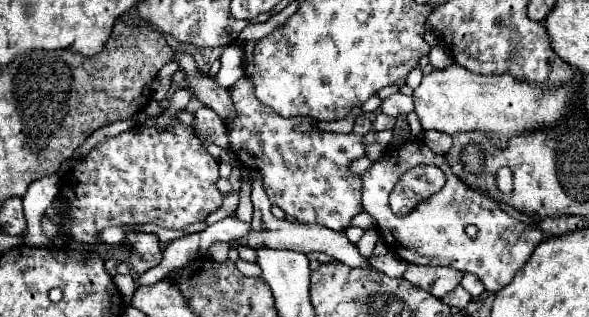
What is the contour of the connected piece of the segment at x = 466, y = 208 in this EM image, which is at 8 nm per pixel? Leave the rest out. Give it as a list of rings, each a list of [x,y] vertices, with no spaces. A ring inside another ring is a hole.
[[[420,139],[408,141],[406,145],[402,145],[402,149],[388,149],[384,157],[364,173],[362,181],[364,211],[374,217],[384,243],[388,241],[388,247],[400,259],[414,265],[446,265],[462,273],[474,273],[482,279],[486,289],[494,293],[512,281],[514,273],[528,261],[536,245],[544,241],[542,231],[538,231],[536,227],[514,221],[510,215],[498,209],[498,205],[492,199],[482,197],[476,191],[466,191],[466,185],[460,183],[460,179],[452,173],[444,157],[432,153]],[[422,163],[432,163],[444,171],[444,189],[430,197],[430,201],[418,205],[414,213],[406,217],[394,217],[394,213],[388,207],[388,193],[392,191],[400,175]],[[466,225],[478,227],[476,239],[470,239],[464,233]]]

